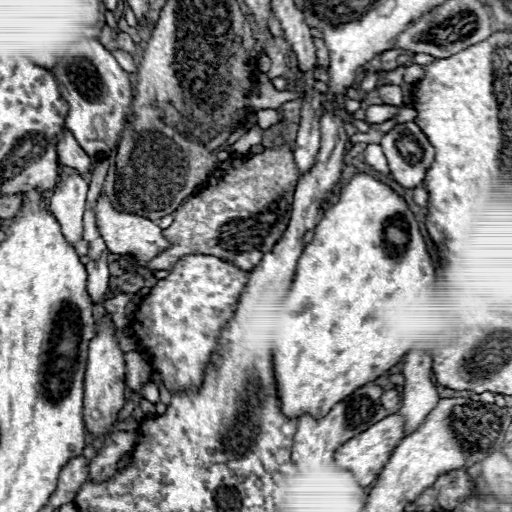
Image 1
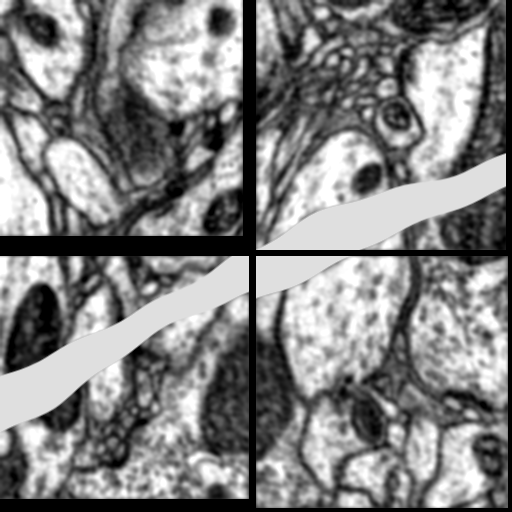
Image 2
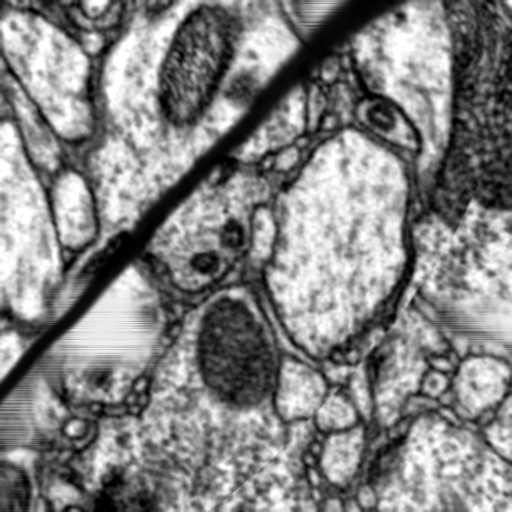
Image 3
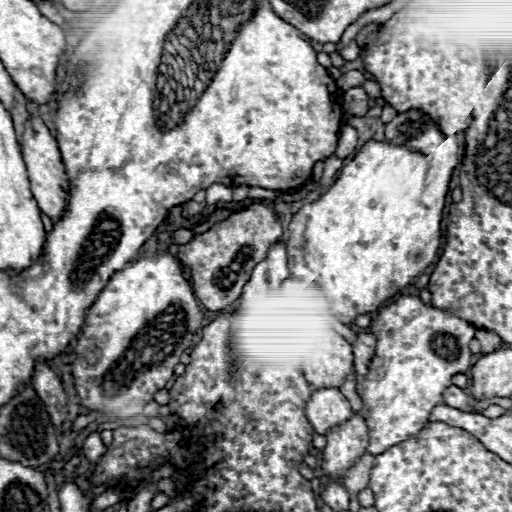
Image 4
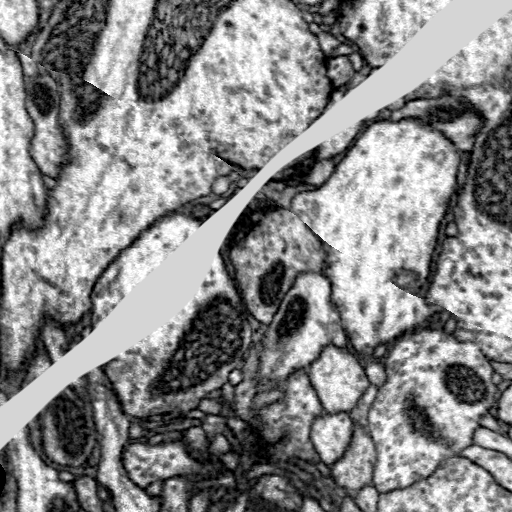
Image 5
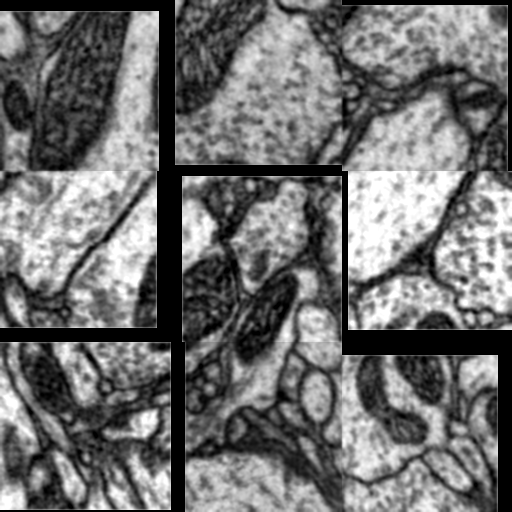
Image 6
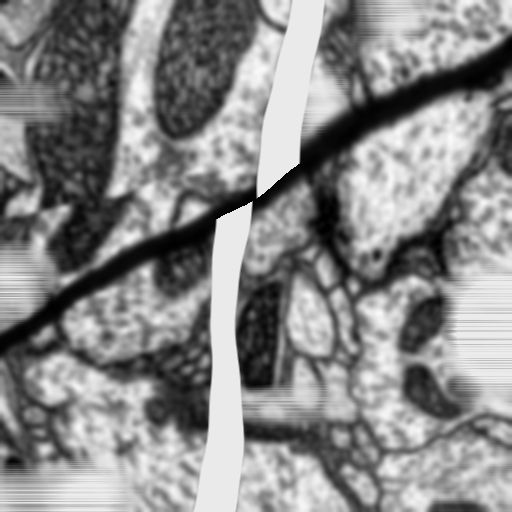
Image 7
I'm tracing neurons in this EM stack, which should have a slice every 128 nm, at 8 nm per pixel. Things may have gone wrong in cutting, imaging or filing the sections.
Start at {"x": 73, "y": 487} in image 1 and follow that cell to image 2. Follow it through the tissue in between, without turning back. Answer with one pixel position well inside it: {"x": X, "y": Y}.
{"x": 86, "y": 457}

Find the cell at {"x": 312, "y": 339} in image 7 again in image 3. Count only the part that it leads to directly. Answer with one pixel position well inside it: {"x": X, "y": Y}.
{"x": 302, "y": 392}

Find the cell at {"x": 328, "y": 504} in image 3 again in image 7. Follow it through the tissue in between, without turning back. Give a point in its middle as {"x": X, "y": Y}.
{"x": 341, "y": 436}

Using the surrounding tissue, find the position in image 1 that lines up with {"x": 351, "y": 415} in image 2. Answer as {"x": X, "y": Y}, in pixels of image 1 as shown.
{"x": 345, "y": 401}

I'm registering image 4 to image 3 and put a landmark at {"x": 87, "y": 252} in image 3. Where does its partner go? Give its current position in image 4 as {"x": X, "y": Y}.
{"x": 71, "y": 234}

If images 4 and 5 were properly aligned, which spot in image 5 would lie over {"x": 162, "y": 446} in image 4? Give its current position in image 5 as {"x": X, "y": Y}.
{"x": 198, "y": 452}

